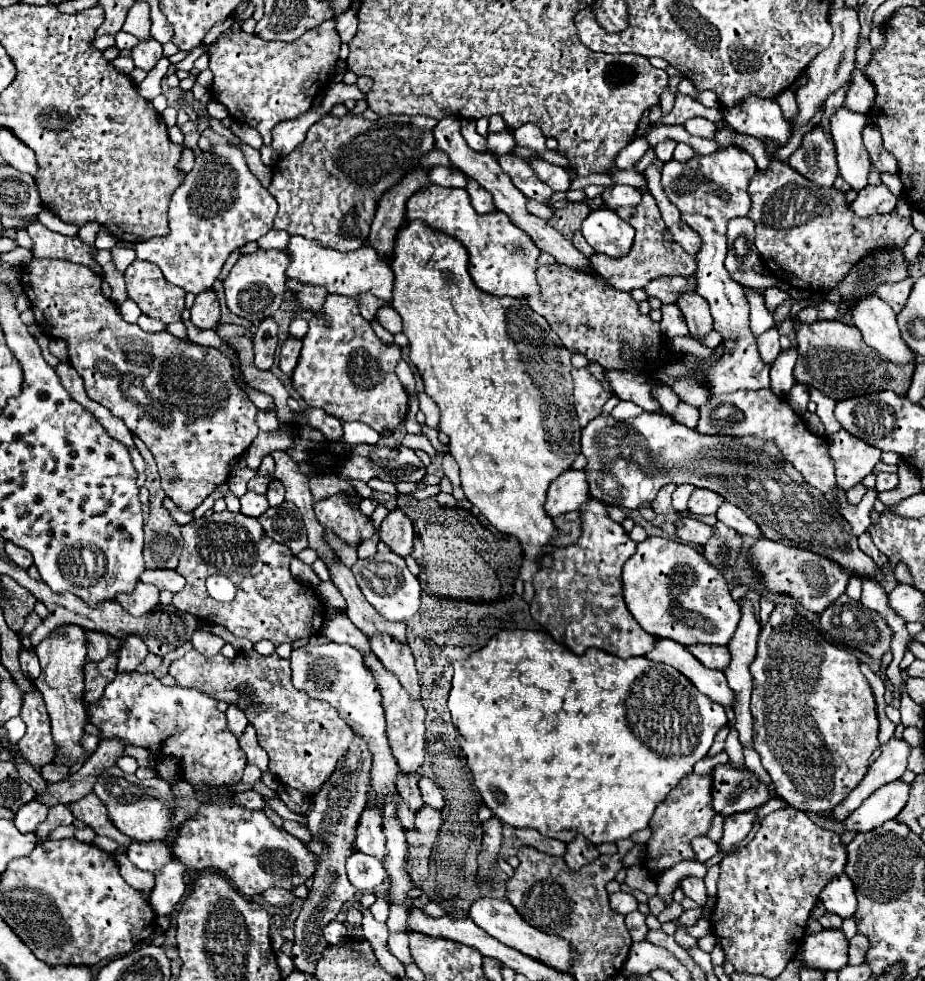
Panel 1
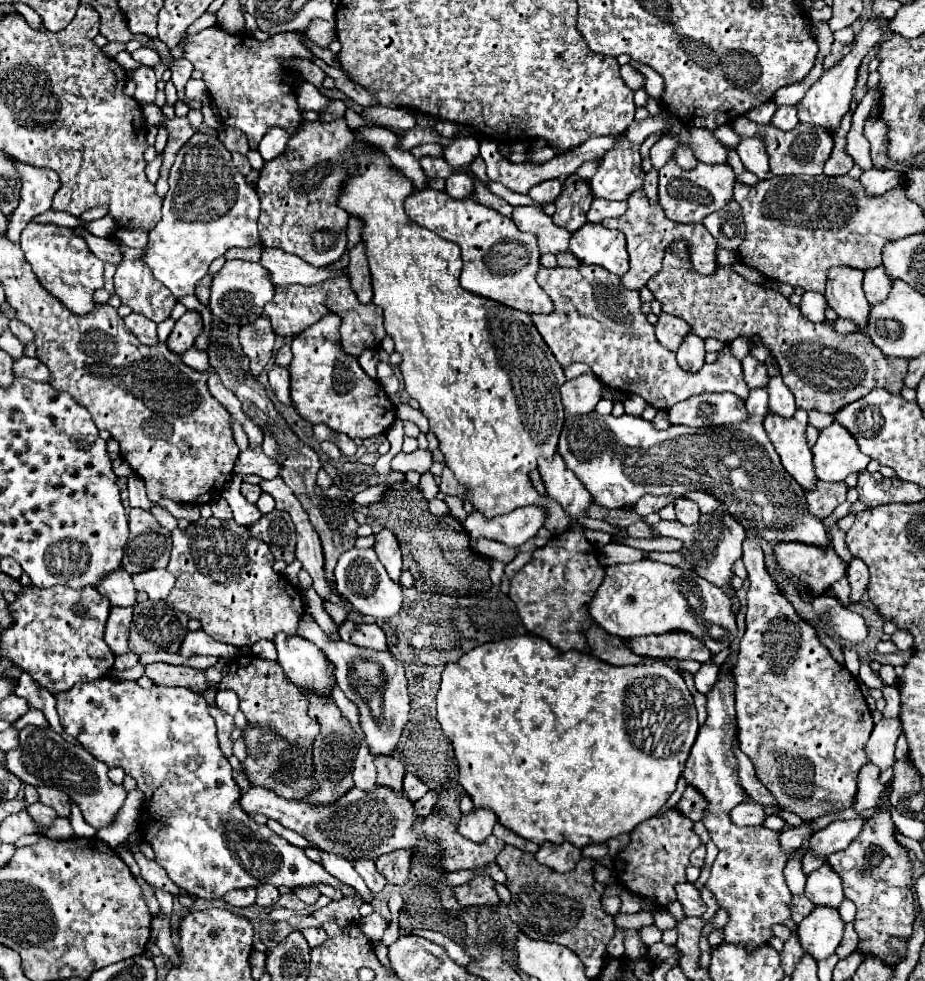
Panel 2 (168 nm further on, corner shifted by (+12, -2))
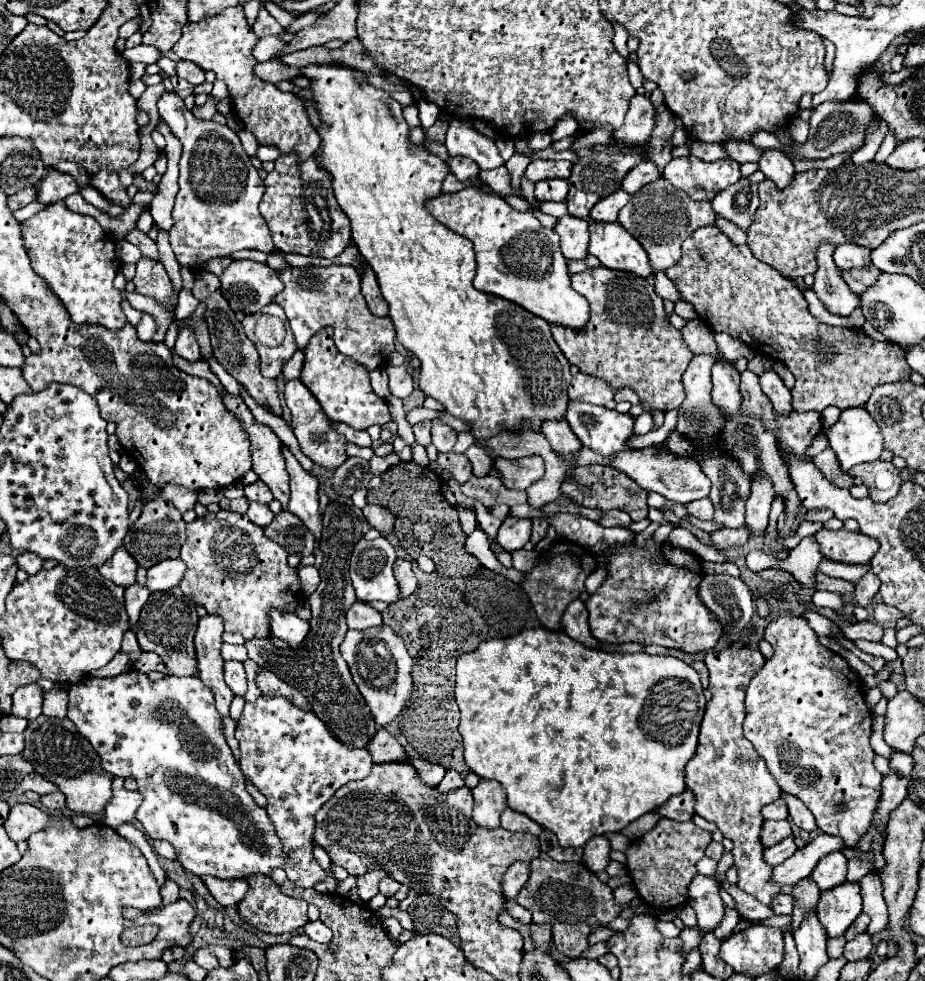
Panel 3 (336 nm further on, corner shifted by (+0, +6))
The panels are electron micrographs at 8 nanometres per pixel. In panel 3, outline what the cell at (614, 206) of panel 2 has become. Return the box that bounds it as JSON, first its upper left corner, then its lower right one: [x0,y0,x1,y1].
[590,190,630,222]

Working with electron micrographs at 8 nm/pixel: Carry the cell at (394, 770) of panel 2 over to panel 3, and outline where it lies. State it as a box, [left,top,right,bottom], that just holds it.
[368,728,408,764]

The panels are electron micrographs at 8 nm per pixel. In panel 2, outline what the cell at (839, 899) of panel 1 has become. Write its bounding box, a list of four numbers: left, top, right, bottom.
[804,862,844,908]

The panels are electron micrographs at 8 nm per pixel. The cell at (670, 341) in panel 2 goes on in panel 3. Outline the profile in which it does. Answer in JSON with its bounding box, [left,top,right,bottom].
[680,318,722,360]

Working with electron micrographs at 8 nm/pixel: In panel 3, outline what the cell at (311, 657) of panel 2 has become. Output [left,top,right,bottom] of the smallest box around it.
[270,612,310,648]

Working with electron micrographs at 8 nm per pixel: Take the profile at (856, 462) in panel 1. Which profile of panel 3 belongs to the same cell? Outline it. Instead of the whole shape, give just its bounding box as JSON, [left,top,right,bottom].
[826,406,884,472]

